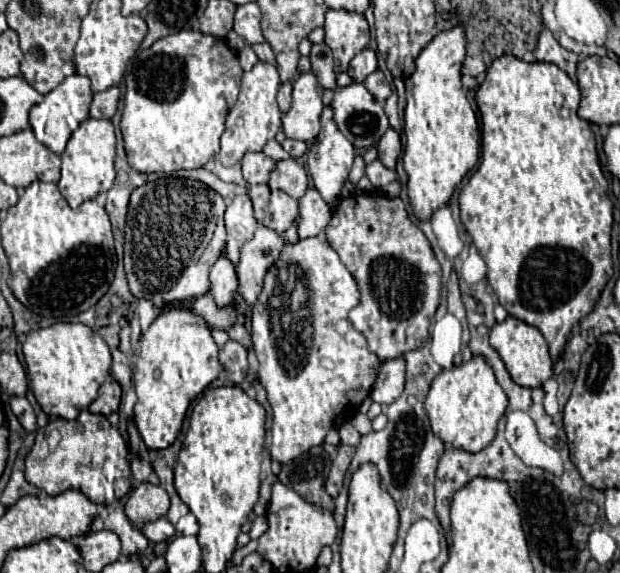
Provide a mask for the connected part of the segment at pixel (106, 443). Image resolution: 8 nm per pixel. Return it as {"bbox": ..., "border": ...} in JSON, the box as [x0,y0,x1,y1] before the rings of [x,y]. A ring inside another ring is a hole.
{"bbox":[26,410,130,504],"border":[[[82,410],[76,420],[54,418],[44,428],[38,428],[36,442],[26,458],[26,480],[48,496],[56,496],[68,488],[84,492],[96,504],[110,504],[130,490],[128,446],[106,416]],[[50,430],[60,432],[60,442],[50,448],[46,436]]]}

